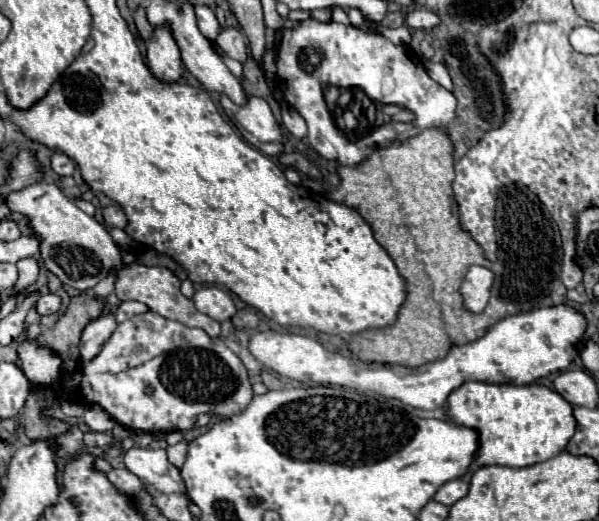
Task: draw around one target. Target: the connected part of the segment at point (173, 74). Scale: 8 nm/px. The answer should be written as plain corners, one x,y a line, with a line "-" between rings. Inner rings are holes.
157,27
147,41
147,67
155,79
163,83
177,83
183,75
181,53
167,27

